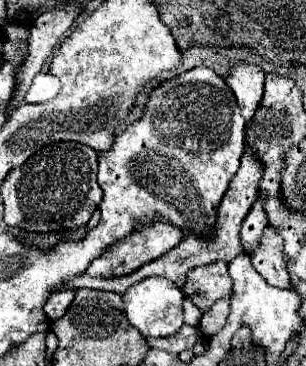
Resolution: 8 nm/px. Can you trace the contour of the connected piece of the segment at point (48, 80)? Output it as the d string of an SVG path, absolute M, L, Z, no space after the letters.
M40 72L34 78L28 94L24 96L24 102L46 102L58 94L58 88L60 88L60 84L54 80L54 76Z

